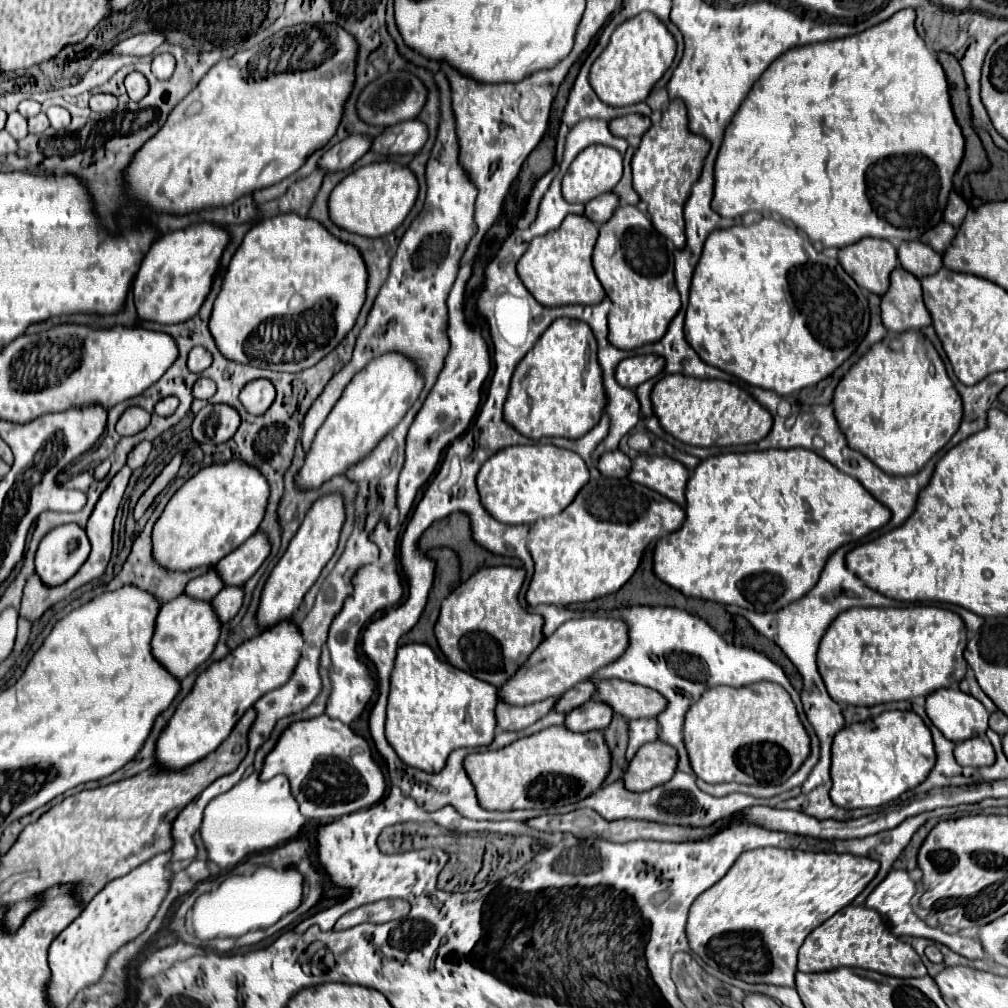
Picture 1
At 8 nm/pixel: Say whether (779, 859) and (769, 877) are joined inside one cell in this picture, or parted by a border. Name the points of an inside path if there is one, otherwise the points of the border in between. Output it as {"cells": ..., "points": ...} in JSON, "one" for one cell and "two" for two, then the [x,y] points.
{"cells":"one","points":[[770,877]]}

